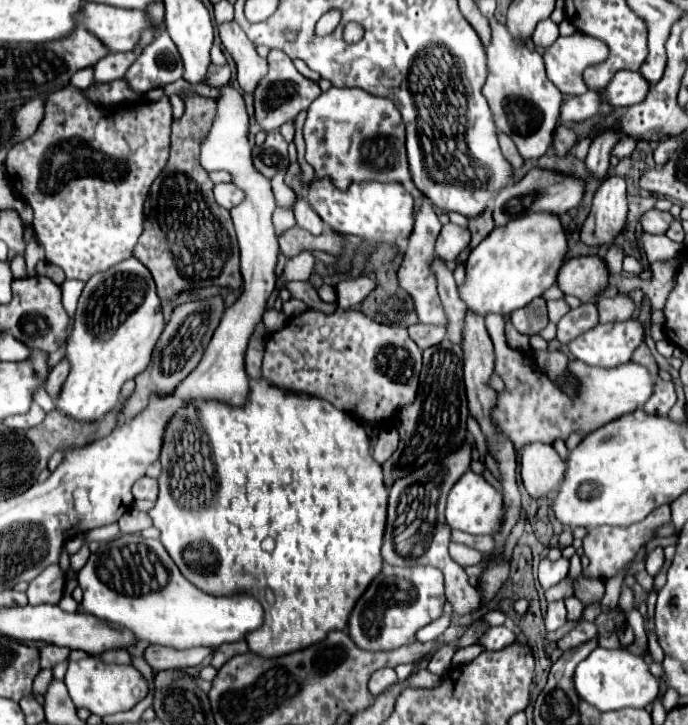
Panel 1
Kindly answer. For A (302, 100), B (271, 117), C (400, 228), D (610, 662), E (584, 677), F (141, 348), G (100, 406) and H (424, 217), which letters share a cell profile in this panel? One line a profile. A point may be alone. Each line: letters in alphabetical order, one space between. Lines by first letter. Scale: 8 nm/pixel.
A B
C
D E
F G
H

